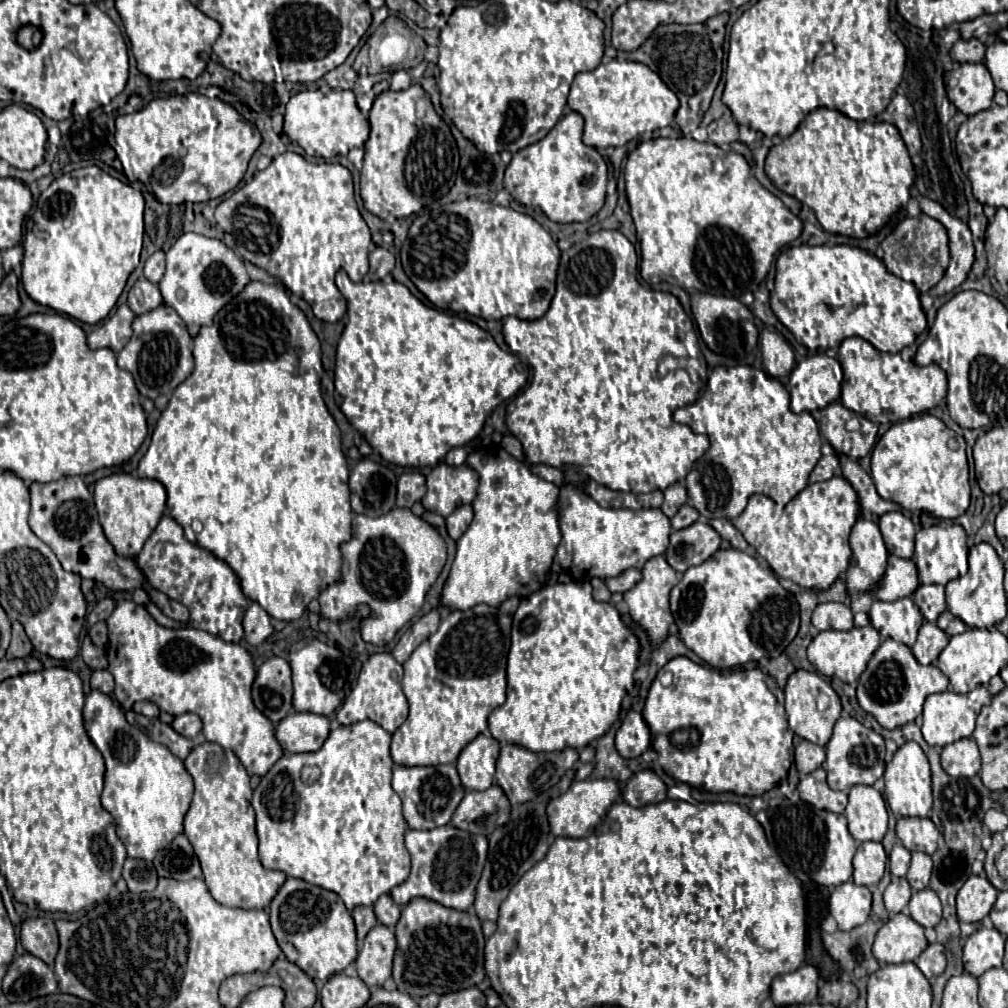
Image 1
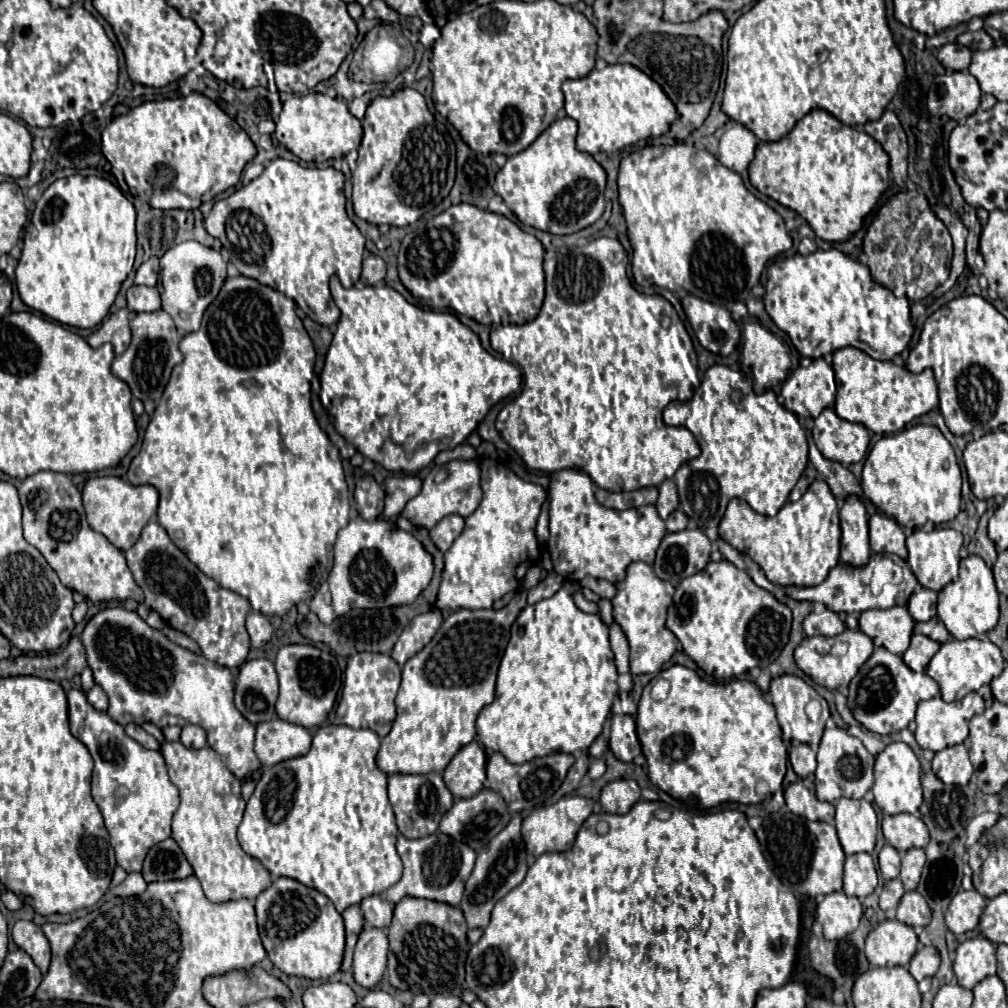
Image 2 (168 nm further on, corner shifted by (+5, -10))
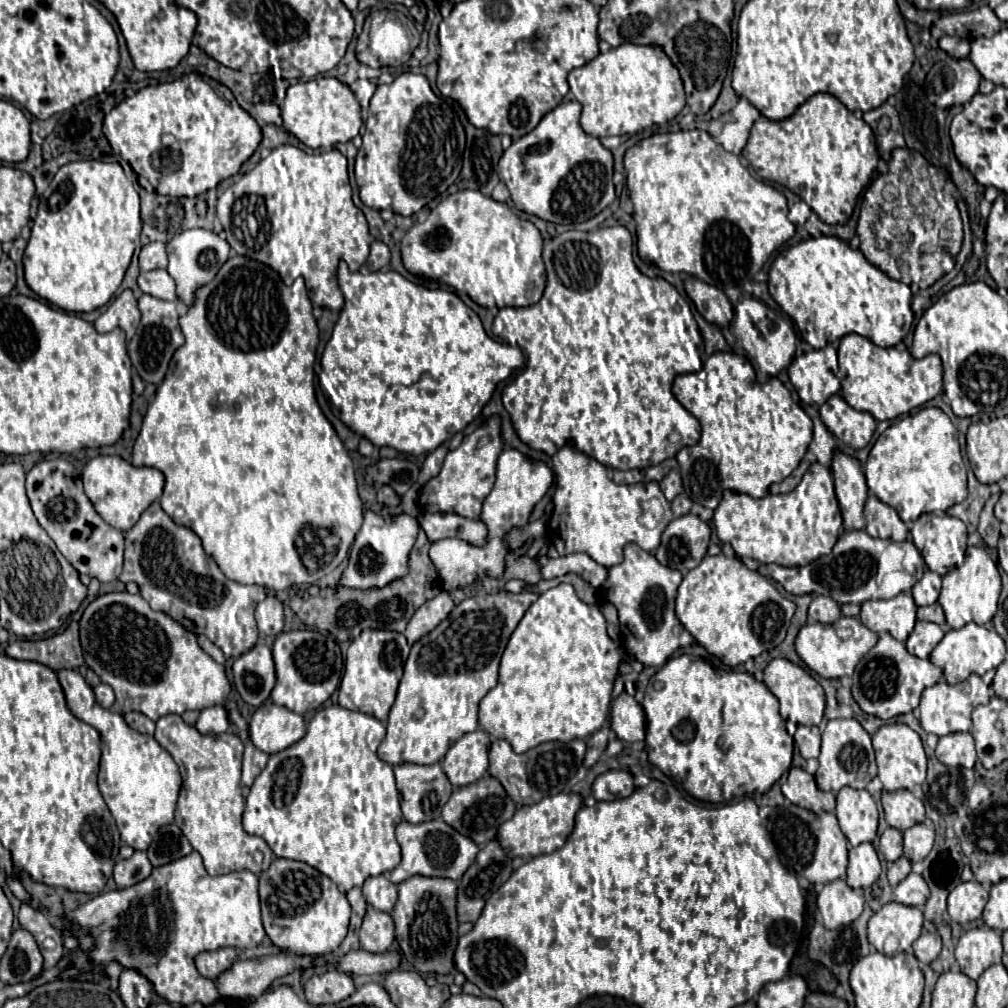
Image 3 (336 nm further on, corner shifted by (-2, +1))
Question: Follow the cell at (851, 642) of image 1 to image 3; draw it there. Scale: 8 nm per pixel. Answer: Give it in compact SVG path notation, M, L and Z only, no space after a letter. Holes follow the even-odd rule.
M841 617L835 625L819 625L819 623L807 623L805 627L801 627L797 639L795 639L795 649L799 653L799 657L805 661L805 665L819 673L825 679L839 679L843 675L851 675L857 667L857 663L861 661L861 657L877 643L877 635L873 631L869 631L859 617ZM835 627L851 627L853 629L853 637L849 641L841 641L835 635Z

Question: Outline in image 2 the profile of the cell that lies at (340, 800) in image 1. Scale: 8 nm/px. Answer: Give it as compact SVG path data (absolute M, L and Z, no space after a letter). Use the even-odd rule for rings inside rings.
M326 724L320 726L312 738L312 748L308 754L298 756L298 758L290 758L284 760L280 764L274 764L270 768L264 770L262 778L256 782L256 790L250 796L250 800L246 802L246 810L244 810L244 818L238 826L238 842L242 846L242 850L254 858L258 858L272 876L288 876L294 878L298 882L302 882L304 886L316 888L318 892L326 894L338 912L344 912L348 906L352 904L360 904L364 898L374 896L374 894L382 894L386 888L390 888L392 884L396 884L402 876L402 860L396 852L396 836L398 836L398 828L396 828L396 820L394 820L394 812L392 806L388 802L387 779L388 776L376 766L374 758L376 752L380 748L380 736L368 728L350 728L350 726L336 726L336 724Z

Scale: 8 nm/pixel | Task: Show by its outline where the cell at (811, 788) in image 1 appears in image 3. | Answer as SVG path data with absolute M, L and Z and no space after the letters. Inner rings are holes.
M793 767L789 771L787 783L783 785L783 795L791 803L811 809L813 813L835 811L835 795L821 791L815 783L815 777L799 767Z

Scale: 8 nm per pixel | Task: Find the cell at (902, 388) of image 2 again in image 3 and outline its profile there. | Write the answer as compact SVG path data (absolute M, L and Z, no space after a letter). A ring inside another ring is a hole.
M857 333L845 335L841 339L837 355L841 397L853 409L871 413L877 421L895 419L903 413L909 413L931 401L943 389L943 367L939 355L915 359L909 351L899 351L895 347L877 347L871 339Z

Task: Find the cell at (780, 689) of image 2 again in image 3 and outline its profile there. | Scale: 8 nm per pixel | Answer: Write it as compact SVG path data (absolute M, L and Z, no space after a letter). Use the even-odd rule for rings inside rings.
M773 659L765 667L765 685L781 703L781 717L795 725L819 725L825 713L825 691L823 687L799 665L787 659Z

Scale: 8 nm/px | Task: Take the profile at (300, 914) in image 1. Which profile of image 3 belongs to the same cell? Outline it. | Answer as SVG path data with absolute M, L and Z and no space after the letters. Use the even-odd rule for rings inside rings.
M273 859L269 871L259 875L259 895L265 933L281 951L323 957L335 953L347 935L351 917L347 897L329 877L307 863L293 859Z

